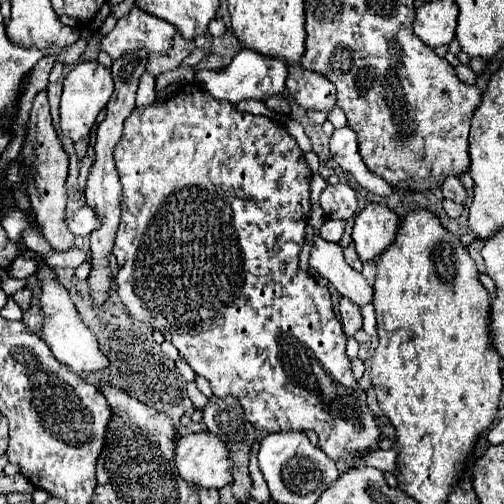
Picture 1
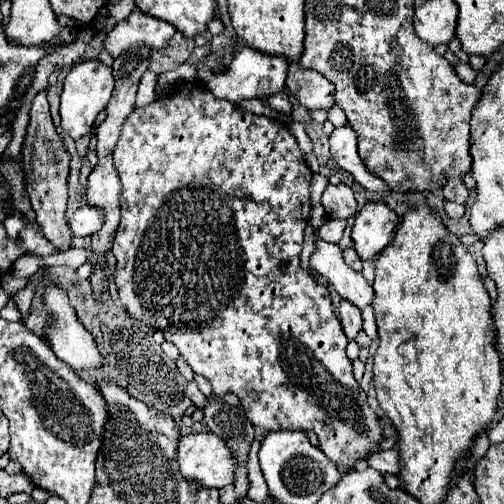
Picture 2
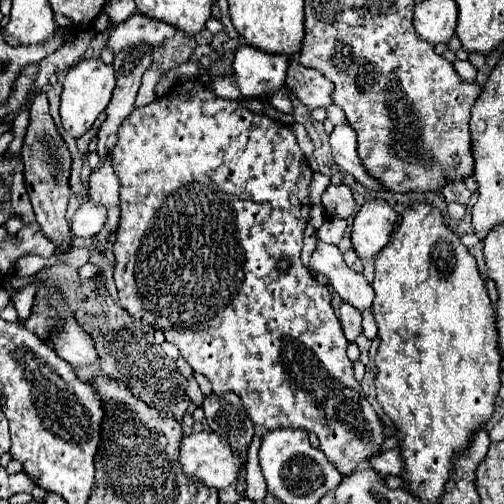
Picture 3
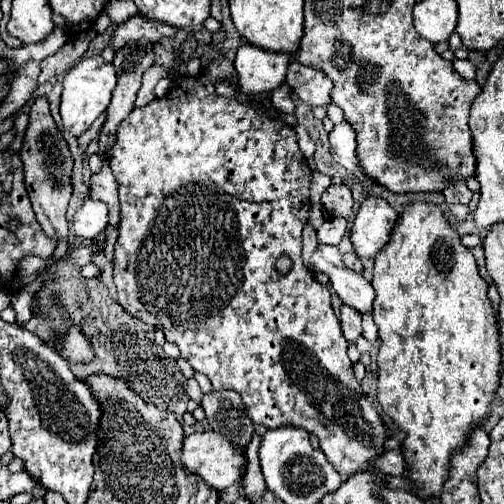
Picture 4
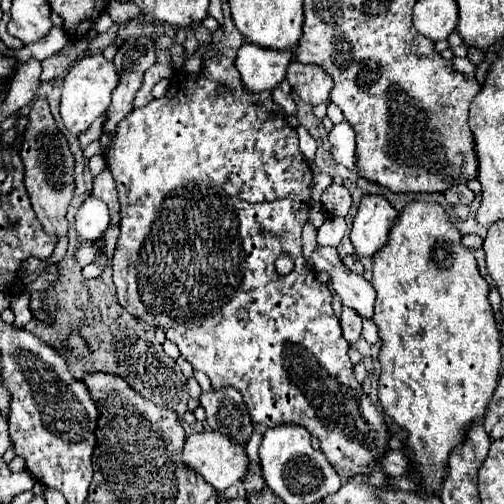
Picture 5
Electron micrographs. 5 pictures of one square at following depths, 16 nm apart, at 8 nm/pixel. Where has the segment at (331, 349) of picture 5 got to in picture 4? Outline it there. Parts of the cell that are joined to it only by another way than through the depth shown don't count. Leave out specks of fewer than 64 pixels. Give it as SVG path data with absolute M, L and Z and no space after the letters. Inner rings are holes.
M218 56L208 62L204 68L204 74L198 76L176 76L172 86L168 88L168 94L152 100L150 104L142 108L134 108L128 118L124 118L116 132L114 146L106 152L108 162L112 166L114 178L118 182L118 194L120 194L120 206L122 206L122 218L120 218L120 236L114 250L114 284L118 288L118 302L122 308L126 308L132 316L162 328L168 342L174 342L180 348L182 358L190 362L190 366L196 372L204 372L214 390L224 388L236 388L242 394L242 400L248 408L248 416L254 424L264 424L266 428L278 428L278 426L300 426L306 428L310 434L318 436L320 450L326 454L328 462L336 468L336 472L342 476L342 480L350 478L356 472L372 470L376 484L388 484L386 476L372 468L374 458L384 454L386 444L386 426L382 422L382 416L376 412L376 408L370 404L368 396L362 392L360 382L354 378L352 362L346 354L348 342L342 336L340 322L332 310L332 296L328 286L322 286L312 270L308 270L302 262L302 228L308 222L310 212L310 180L312 170L306 162L304 170L304 154L298 148L296 132L292 126L288 126L282 118L274 118L268 114L268 110L274 110L270 102L270 94L266 96L266 102L260 100L260 96L218 96L216 94L216 82L228 80L232 86L238 84L236 70L232 62L226 56ZM252 102L260 102L260 108L254 108ZM286 254L292 258L294 268L288 274L278 274L276 260ZM294 344L294 346L288 346Z

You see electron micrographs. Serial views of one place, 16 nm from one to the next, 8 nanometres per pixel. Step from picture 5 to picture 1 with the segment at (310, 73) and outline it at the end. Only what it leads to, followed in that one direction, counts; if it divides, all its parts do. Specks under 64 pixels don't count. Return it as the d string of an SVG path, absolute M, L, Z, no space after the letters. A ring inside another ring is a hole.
M300 64L288 68L286 90L306 110L328 112L332 106L336 106L336 86L318 72L308 72Z

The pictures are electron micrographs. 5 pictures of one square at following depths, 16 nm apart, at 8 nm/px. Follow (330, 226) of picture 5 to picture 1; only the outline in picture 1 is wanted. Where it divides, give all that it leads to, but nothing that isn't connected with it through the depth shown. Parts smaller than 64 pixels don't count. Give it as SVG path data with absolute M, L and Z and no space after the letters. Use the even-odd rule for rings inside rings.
M326 220L322 224L322 228L318 230L318 236L328 240L328 242L340 242L342 238L342 232L344 232L344 226L346 226L346 220Z

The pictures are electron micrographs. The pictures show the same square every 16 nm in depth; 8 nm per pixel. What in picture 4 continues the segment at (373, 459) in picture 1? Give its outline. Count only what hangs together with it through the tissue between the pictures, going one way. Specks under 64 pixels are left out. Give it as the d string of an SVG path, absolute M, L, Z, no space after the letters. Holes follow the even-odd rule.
M388 450L384 452L384 456L380 456L380 460L376 460L376 468L390 476L404 476L406 460L400 450Z

